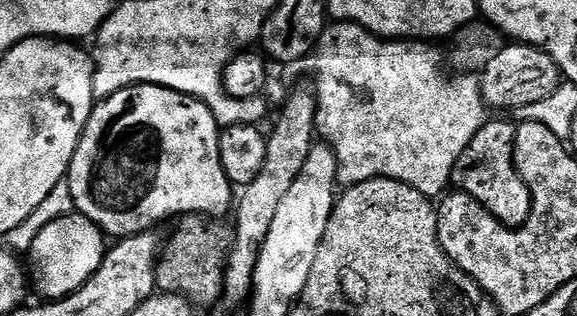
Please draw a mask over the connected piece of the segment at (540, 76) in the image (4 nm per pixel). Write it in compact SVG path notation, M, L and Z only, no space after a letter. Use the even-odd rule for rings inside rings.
M518 42L508 43L501 54L497 55L481 73L483 98L494 109L495 107L530 109L543 100L551 99L559 91L560 83L561 71L551 55L541 48L534 48L532 44Z

